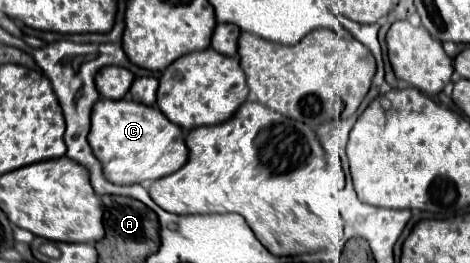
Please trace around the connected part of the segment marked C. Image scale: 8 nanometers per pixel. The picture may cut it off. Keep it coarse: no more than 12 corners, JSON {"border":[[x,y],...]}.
{"border":[[100,98],[90,148],[108,182],[182,168],[184,132],[158,108]]}

